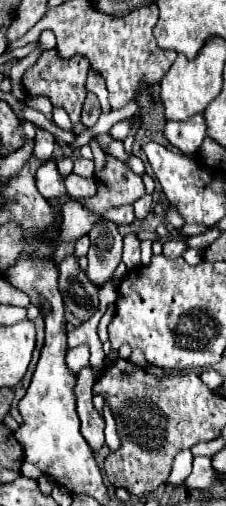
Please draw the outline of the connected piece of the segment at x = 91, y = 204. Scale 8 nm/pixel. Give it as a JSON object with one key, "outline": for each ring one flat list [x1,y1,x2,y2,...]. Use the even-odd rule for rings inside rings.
{"outline":[[107,154,105,166,95,172,95,182,97,182,97,194,81,198,81,202,93,214,103,214,109,208,133,204,145,194,141,176,111,154]]}

